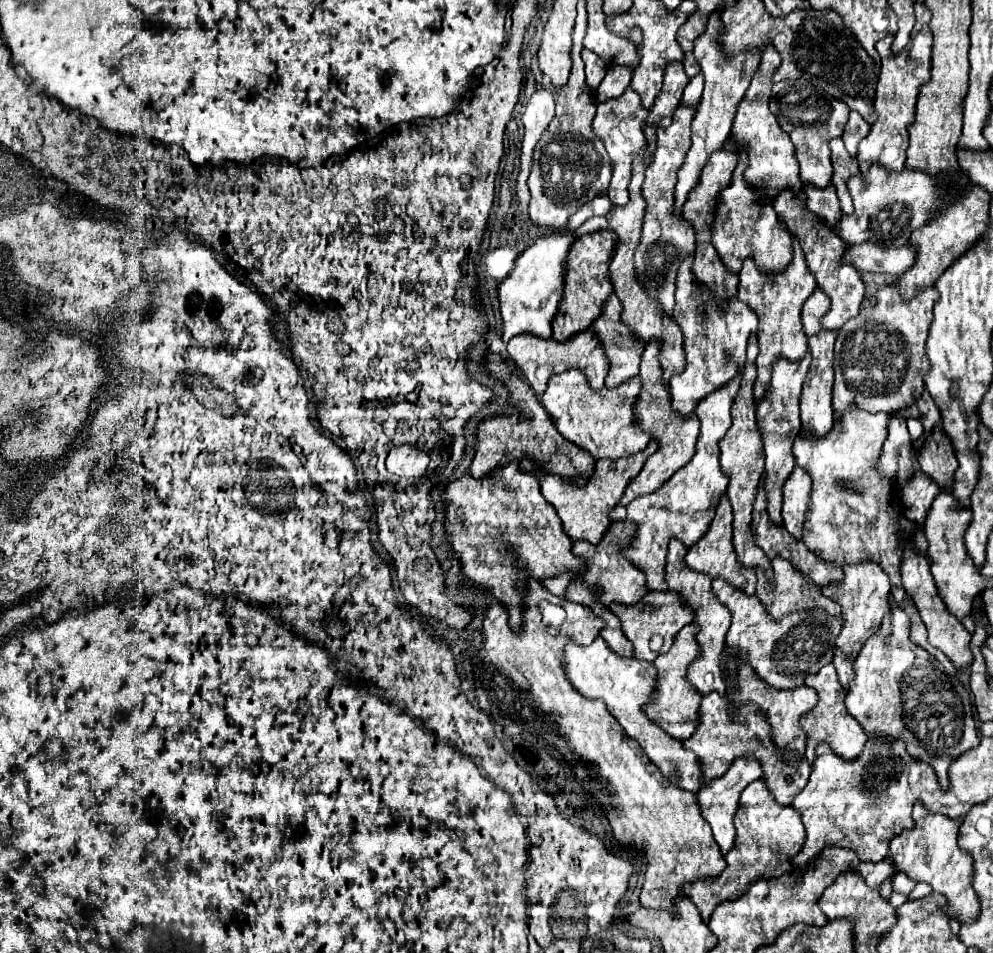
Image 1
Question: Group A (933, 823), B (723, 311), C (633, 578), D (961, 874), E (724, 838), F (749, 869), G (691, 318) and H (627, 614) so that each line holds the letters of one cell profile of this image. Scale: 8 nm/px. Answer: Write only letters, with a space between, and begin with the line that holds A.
A D
B G
C
E
F
H

